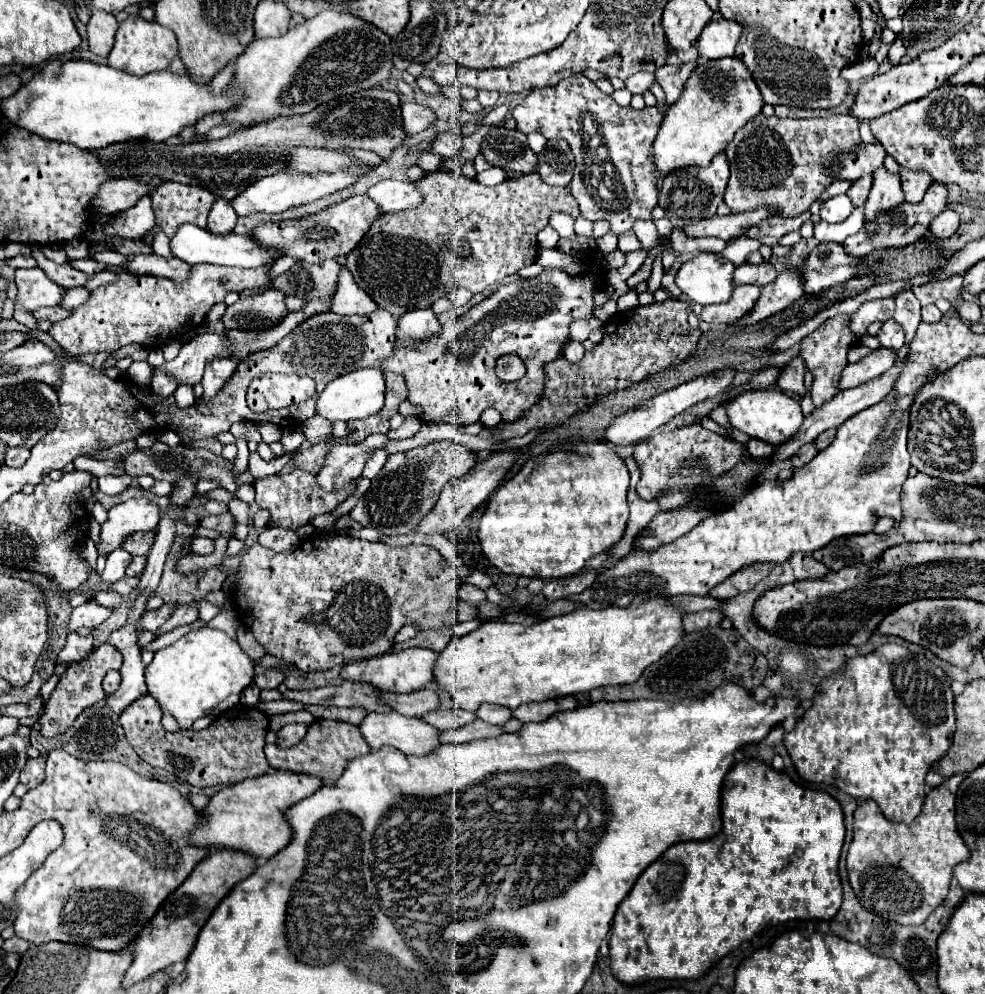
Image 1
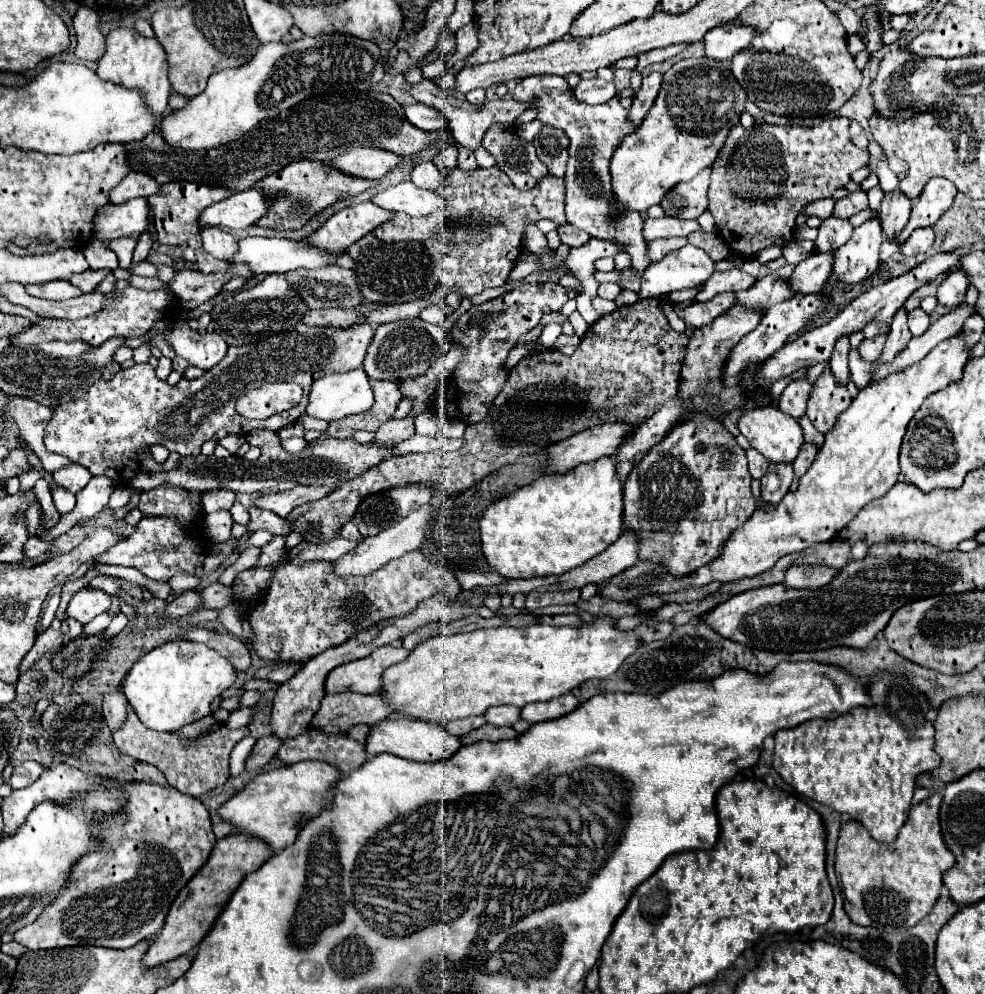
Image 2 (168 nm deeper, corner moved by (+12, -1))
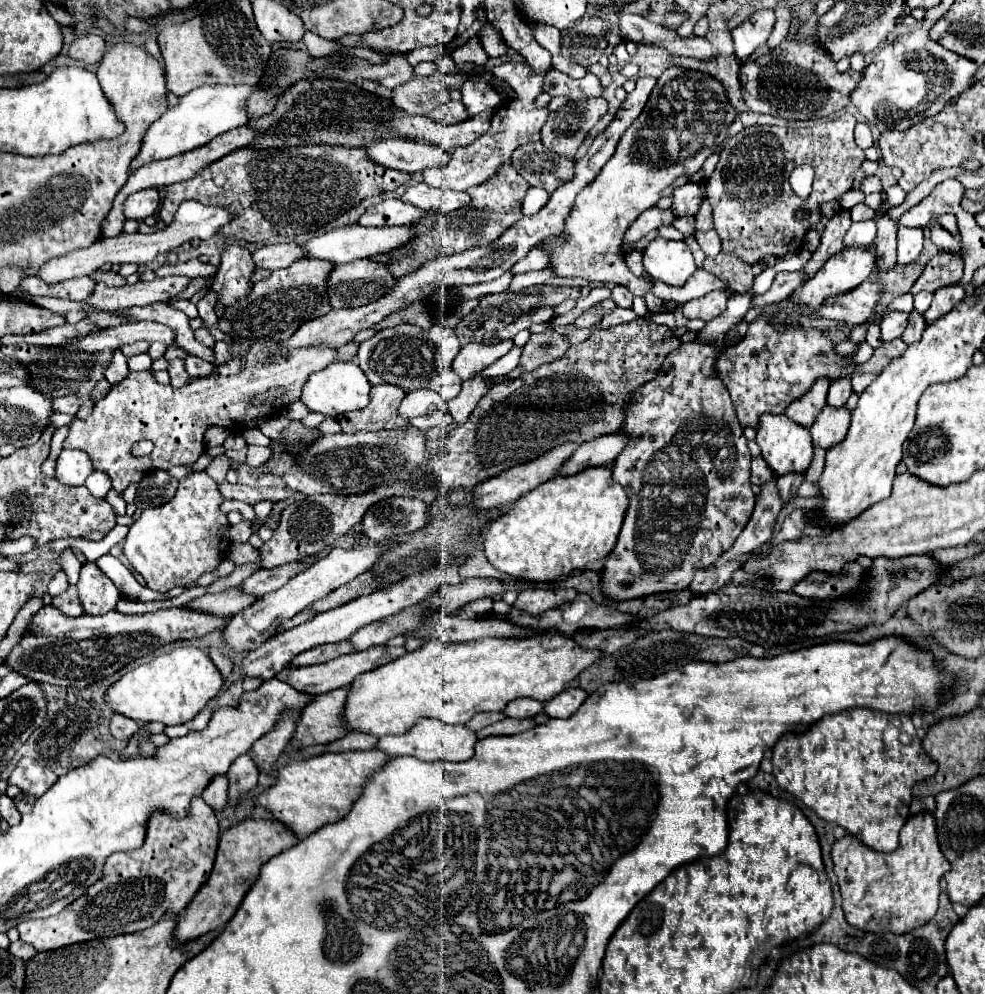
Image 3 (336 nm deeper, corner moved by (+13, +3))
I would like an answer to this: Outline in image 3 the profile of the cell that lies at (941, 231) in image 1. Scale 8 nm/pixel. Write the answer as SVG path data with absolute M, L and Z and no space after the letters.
M899 226L899 232L897 232L897 264L905 266L905 264L917 260L921 248L923 248L923 230Z

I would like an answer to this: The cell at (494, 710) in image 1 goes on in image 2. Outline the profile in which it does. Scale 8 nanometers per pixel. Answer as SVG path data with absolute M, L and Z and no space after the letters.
M512 706L488 708L484 718L488 724L494 724L494 726L512 726L514 722L520 720L520 708L512 708Z

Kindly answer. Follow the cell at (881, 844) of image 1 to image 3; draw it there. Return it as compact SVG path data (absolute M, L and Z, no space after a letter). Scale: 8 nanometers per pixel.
M929 812L911 816L901 828L899 848L891 854L877 854L851 834L835 842L833 850L835 876L843 898L845 920L865 932L907 934L927 924L939 904L939 880L949 870L949 862L939 850L935 818Z

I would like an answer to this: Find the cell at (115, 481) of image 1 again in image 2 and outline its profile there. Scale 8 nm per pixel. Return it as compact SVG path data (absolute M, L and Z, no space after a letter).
M92 476L86 488L76 494L78 498L76 508L70 514L62 514L58 524L52 528L52 532L56 532L56 538L74 528L80 520L90 518L96 512L100 512L104 506L108 506L108 498L114 492L114 488L116 484L112 484L112 480L108 480L106 476Z

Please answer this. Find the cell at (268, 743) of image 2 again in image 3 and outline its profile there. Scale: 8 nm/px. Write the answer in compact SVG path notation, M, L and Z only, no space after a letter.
M247 754L239 756L231 764L231 768L227 772L227 778L229 778L229 800L227 802L229 802L229 806L235 806L241 796L245 796L249 790L253 790L257 786L257 776L259 776L257 766Z

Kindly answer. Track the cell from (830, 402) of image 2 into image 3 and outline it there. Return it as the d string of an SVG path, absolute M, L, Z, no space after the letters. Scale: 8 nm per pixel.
M825 406L823 412L819 414L817 422L811 426L813 442L817 446L821 446L823 450L833 448L835 444L839 444L847 436L849 422L851 422L851 416L849 416L847 408Z

